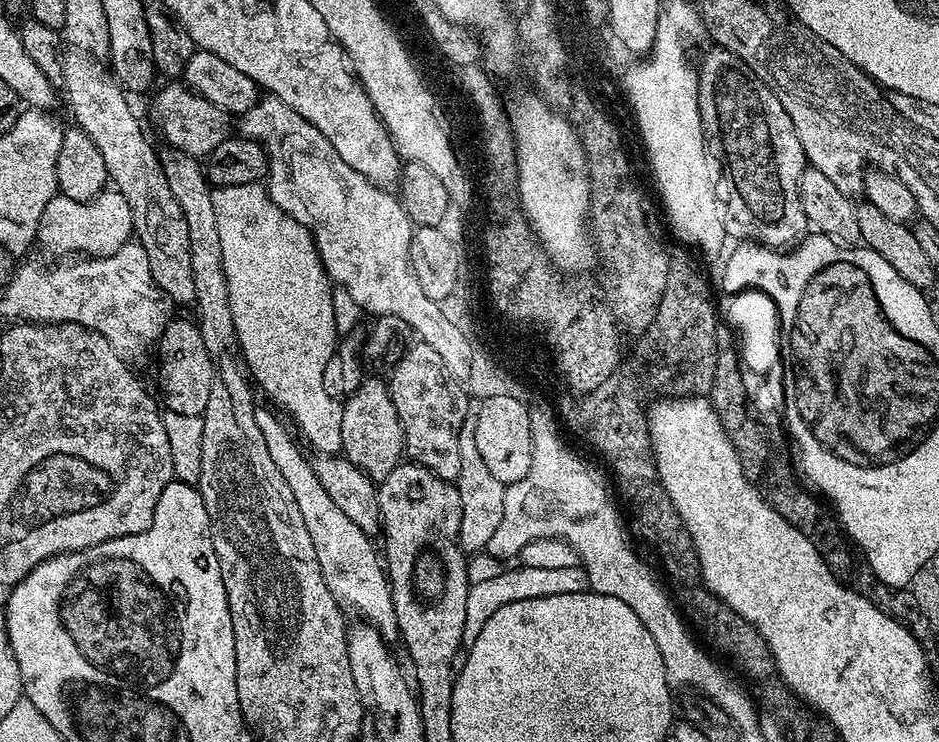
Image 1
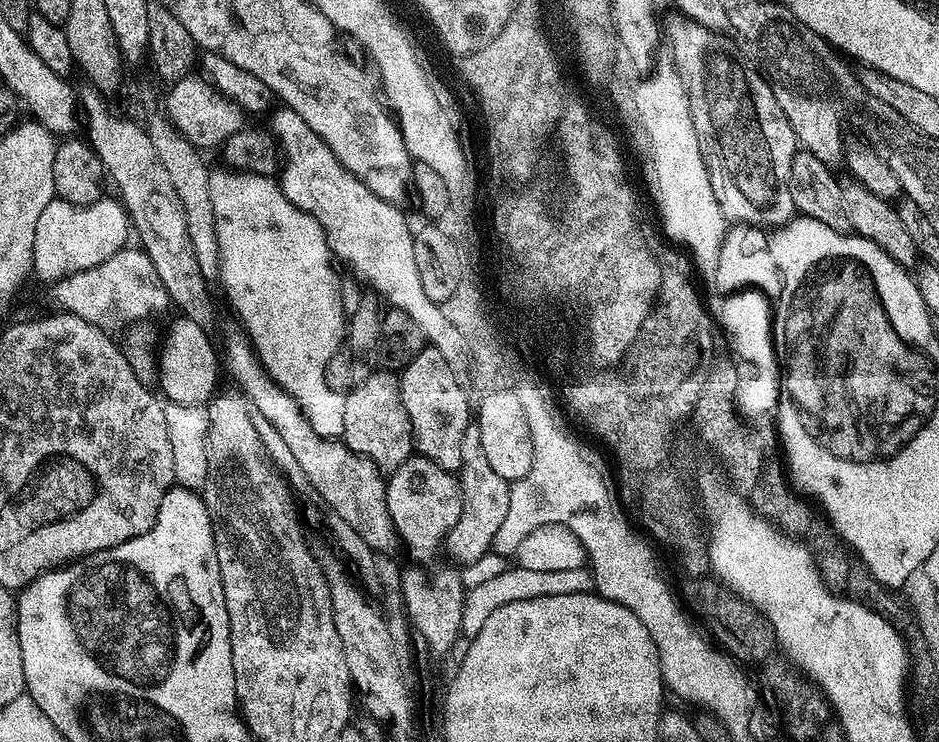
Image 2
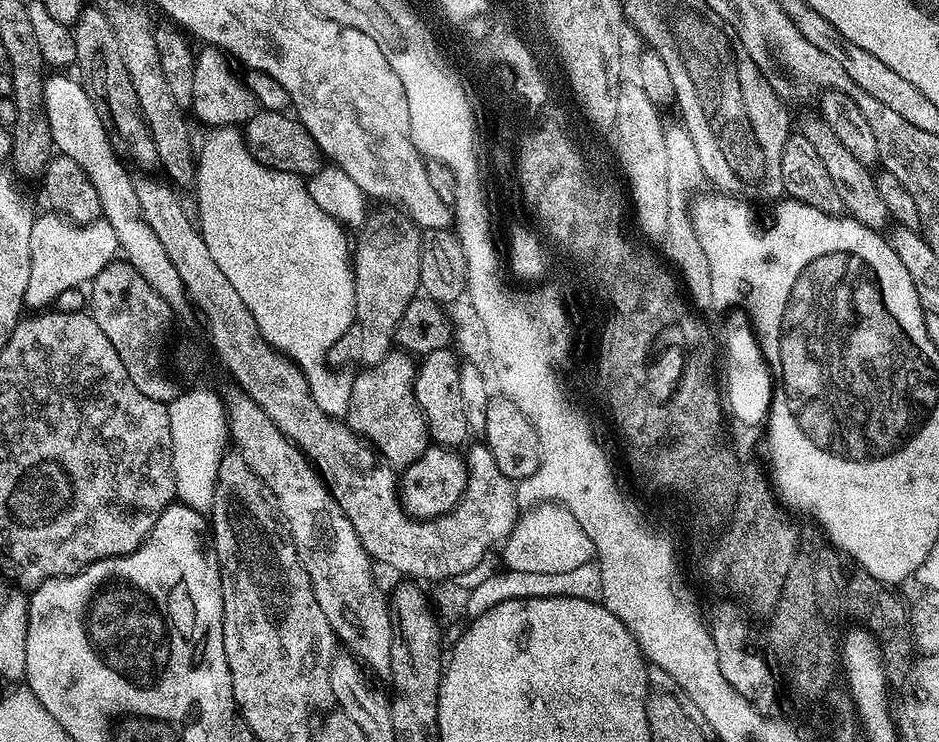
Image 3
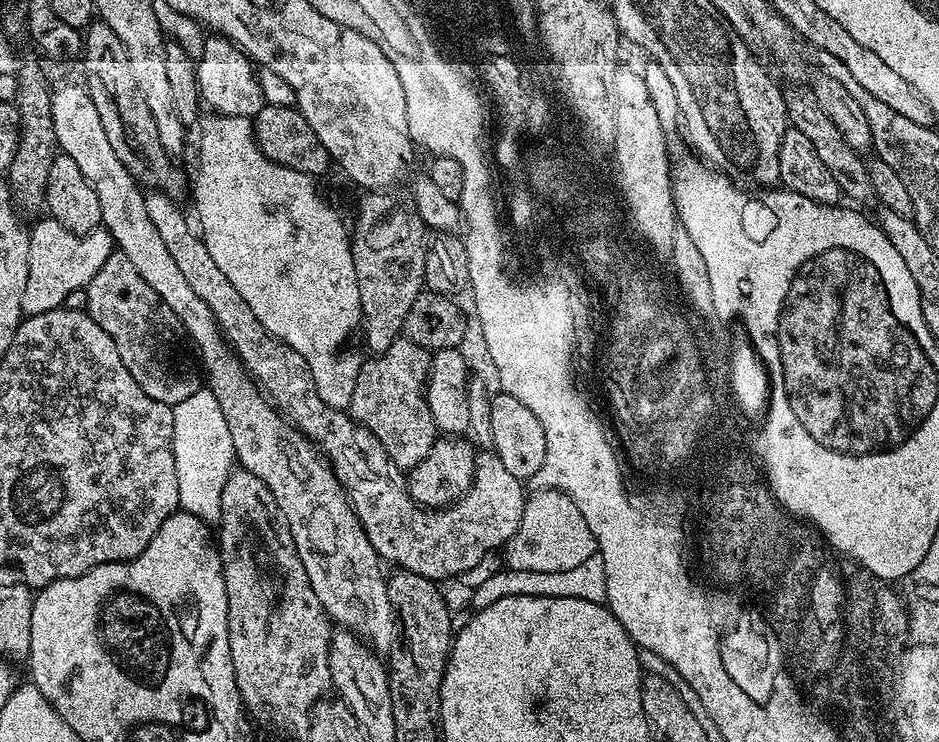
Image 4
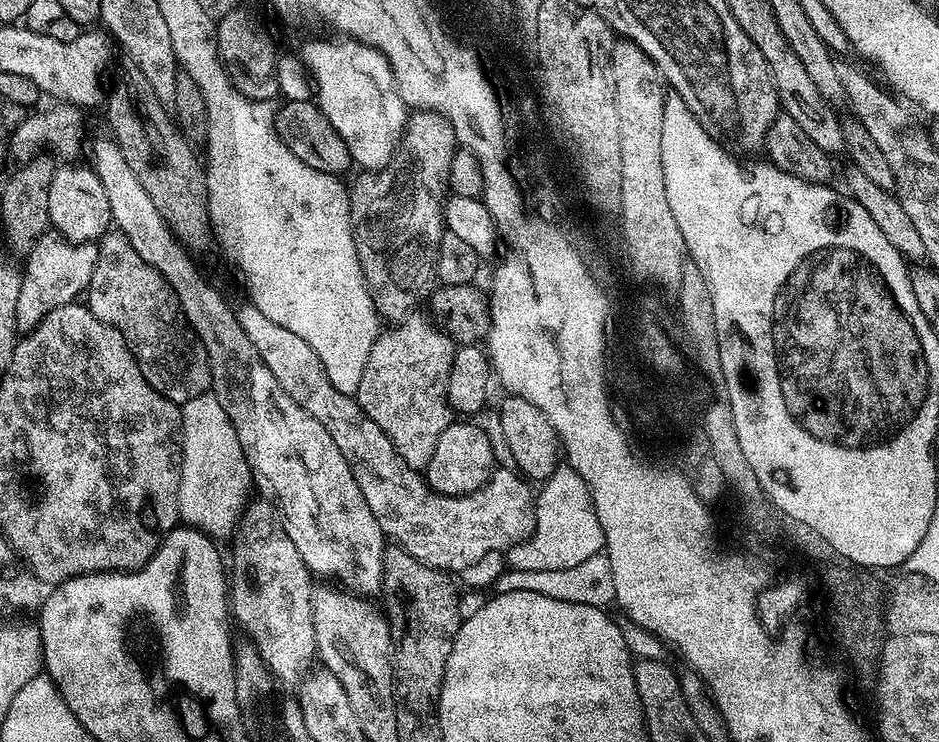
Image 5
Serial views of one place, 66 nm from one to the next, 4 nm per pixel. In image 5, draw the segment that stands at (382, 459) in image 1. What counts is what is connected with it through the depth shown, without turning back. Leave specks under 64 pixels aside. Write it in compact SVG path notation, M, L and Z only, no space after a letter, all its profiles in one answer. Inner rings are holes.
M409 315L389 327L392 329L385 336L384 333L377 335L354 399L366 418L390 438L402 462L424 470L434 454L434 446L438 446L438 438L442 438L442 430L454 420L446 397L454 344L441 331L433 330L427 319L424 321L416 315Z

